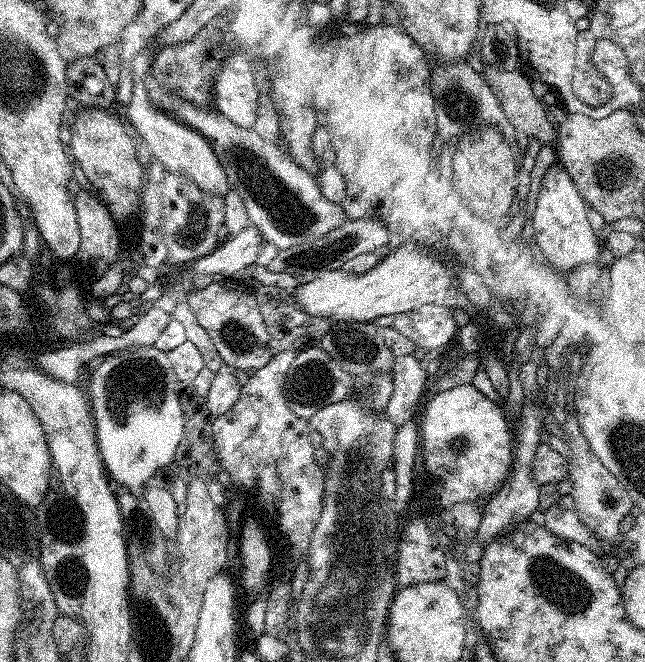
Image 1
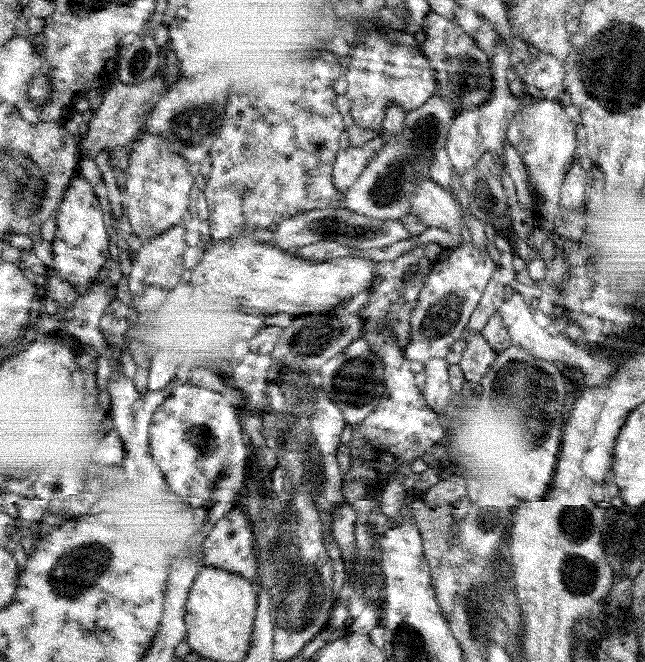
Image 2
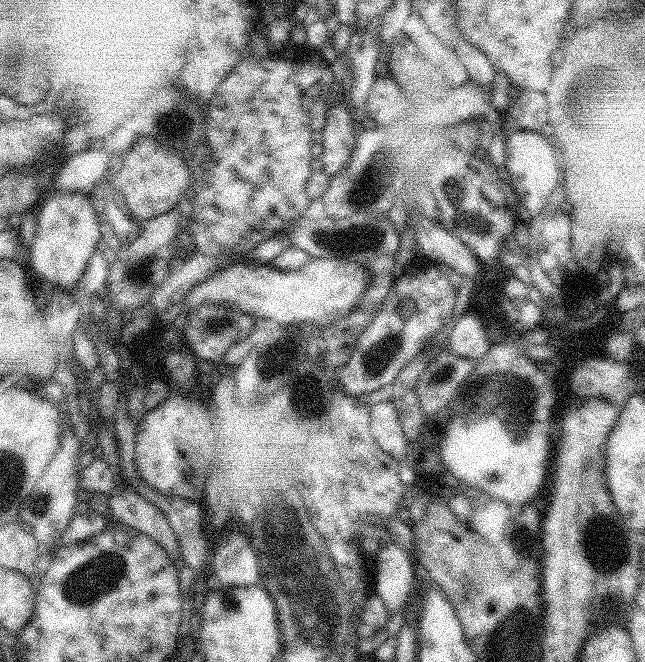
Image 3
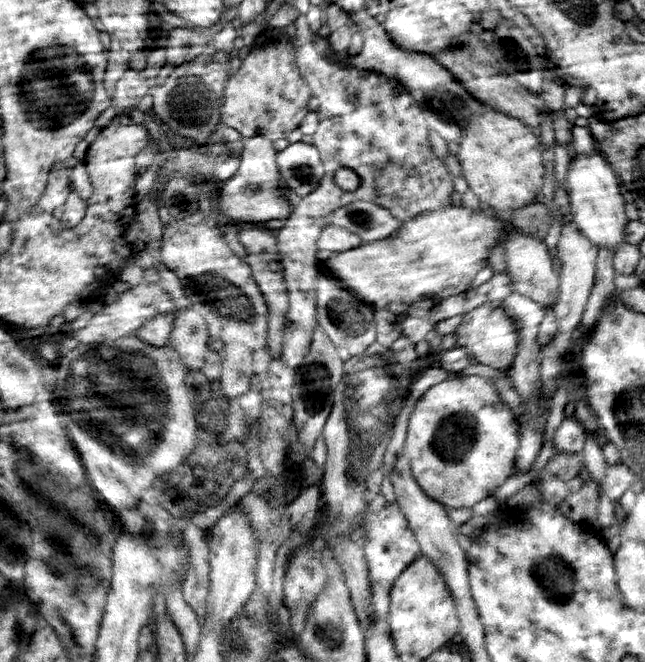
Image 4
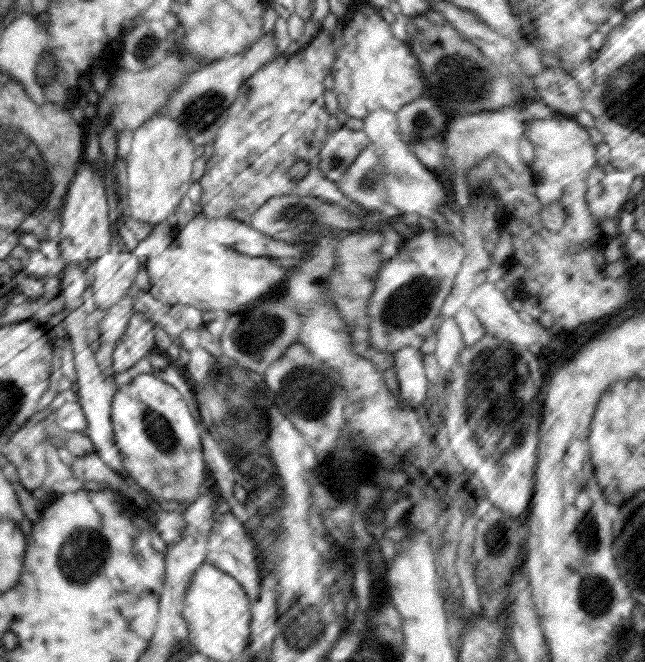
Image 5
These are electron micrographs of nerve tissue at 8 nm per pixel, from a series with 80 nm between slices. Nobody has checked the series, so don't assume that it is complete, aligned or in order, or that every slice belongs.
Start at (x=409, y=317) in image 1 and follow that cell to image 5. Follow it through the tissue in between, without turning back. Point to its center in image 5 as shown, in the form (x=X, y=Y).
(x=172, y=318)

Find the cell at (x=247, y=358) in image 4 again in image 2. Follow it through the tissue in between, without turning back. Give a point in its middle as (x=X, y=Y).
(x=436, y=391)

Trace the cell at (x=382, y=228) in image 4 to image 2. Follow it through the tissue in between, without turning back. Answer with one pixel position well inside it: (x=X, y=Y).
(x=364, y=234)

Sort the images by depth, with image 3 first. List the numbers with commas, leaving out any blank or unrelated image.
3, 1, 2, 5, 4

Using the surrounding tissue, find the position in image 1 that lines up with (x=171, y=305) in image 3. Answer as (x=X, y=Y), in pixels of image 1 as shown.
(x=466, y=296)

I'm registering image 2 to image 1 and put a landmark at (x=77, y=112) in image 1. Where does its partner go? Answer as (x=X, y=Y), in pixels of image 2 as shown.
(x=566, y=107)

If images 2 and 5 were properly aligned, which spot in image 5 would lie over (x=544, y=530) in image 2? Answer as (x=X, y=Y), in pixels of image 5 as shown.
(x=559, y=545)

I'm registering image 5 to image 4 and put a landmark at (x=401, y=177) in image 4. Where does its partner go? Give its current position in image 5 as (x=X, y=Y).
(x=243, y=174)

